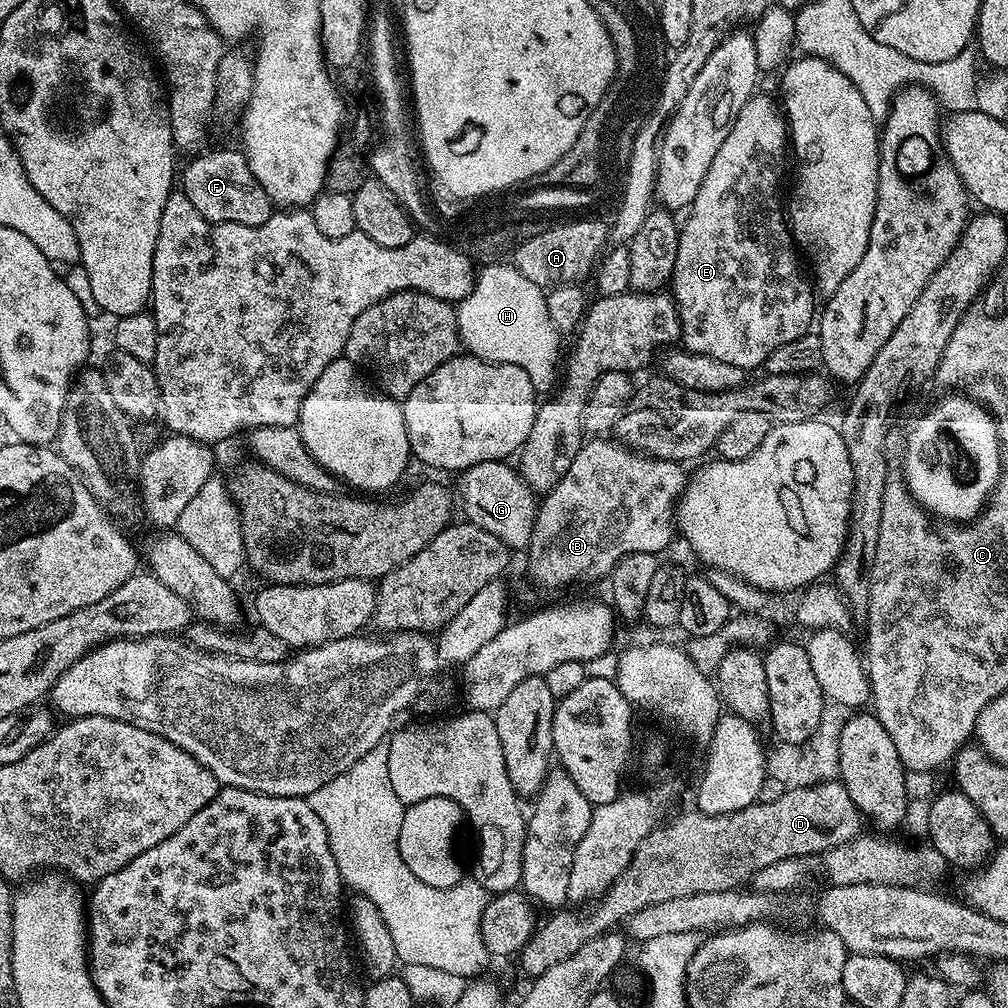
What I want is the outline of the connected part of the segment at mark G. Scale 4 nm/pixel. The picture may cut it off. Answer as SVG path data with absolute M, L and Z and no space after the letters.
M502 460L478 462L478 466L470 466L459 473L460 496L458 492L458 508L464 511L463 519L469 524L486 530L486 534L494 534L510 550L527 549L534 534L534 522L538 509L537 493L520 477L511 463Z

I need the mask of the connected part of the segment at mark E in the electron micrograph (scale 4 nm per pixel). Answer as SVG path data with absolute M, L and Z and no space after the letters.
M753 94L742 106L742 110L738 110L738 114L732 119L732 125L726 134L726 142L722 142L718 154L714 154L714 162L710 162L710 170L706 170L706 178L702 178L702 186L698 186L698 194L694 198L694 202L689 204L686 209L688 217L680 224L678 258L670 281L670 295L676 301L678 318L680 319L680 340L683 347L696 355L709 355L710 358L733 363L734 366L742 367L745 370L759 369L766 362L766 358L770 358L771 352L778 350L778 346L782 346L786 342L794 342L794 338L805 336L813 327L818 316L817 293L814 291L813 281L809 277L807 280L803 270L800 269L800 260L796 257L798 248L793 241L786 212L782 207L782 200L780 204L780 175L784 172L784 155L789 155L790 152L788 122L777 101L775 104L770 97L760 95Z

